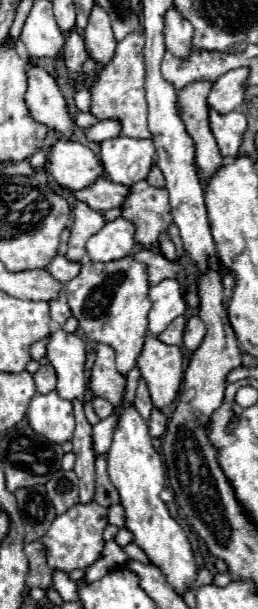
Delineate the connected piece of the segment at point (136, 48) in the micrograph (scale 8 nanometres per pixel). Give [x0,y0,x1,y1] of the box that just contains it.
[89,34,151,138]

